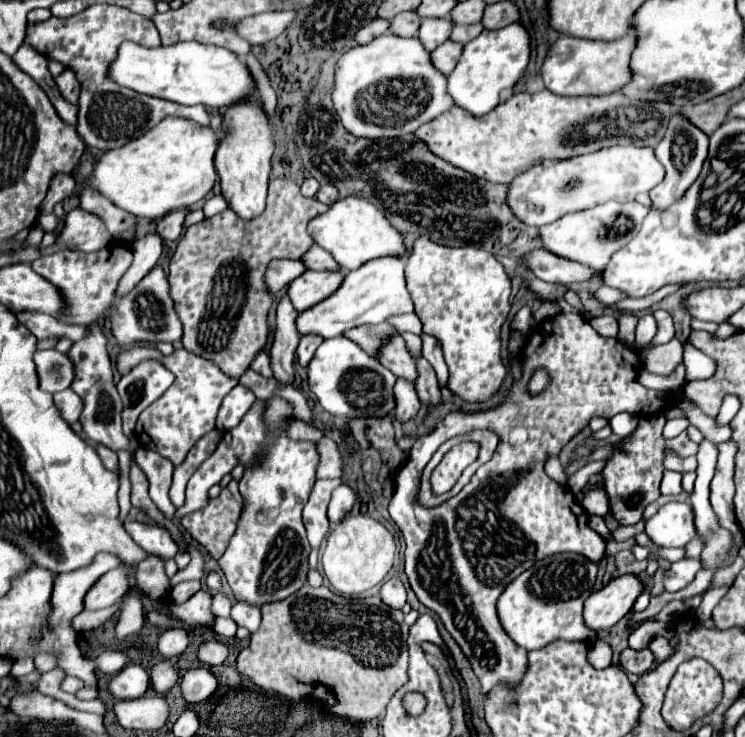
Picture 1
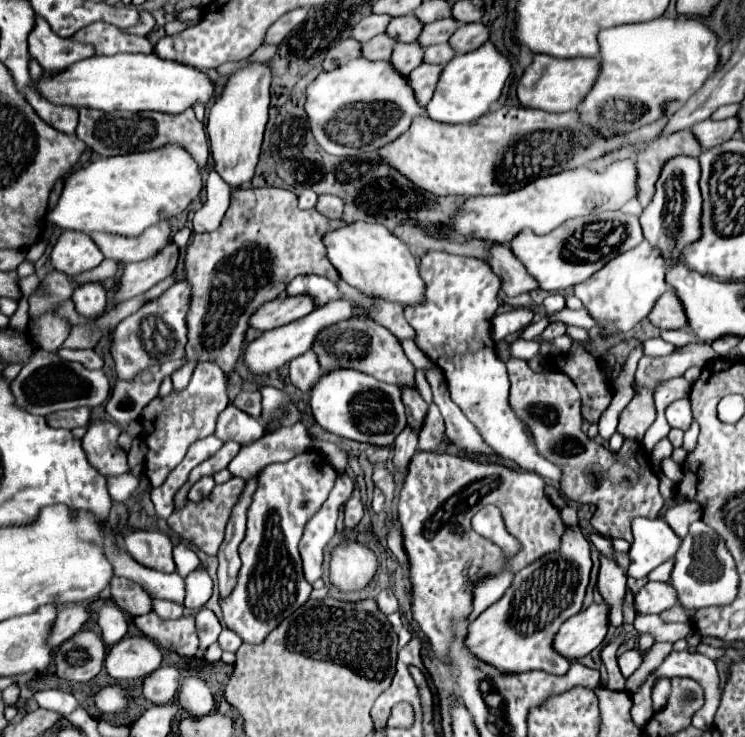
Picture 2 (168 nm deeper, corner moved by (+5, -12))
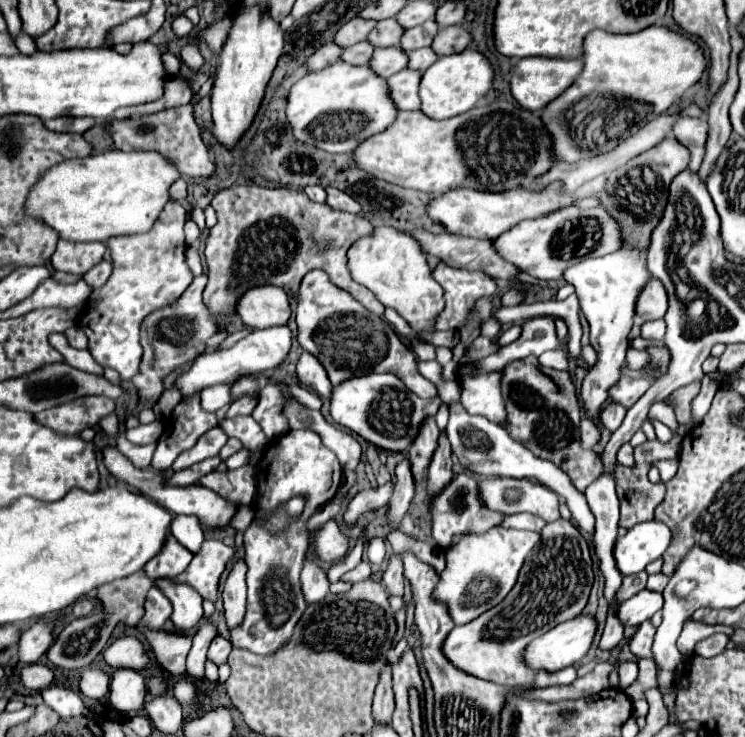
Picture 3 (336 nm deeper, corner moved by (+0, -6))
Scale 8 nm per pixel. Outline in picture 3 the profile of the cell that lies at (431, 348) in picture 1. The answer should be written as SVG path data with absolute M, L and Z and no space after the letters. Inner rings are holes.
M452 402L446 432L448 432L450 444L452 444L452 452L460 458L460 464L468 472L478 474L478 476L498 474L498 476L512 476L512 478L536 478L566 500L566 504L572 512L572 518L582 532L594 534L594 516L586 504L584 494L572 490L572 482L568 482L568 476L564 472L560 472L558 466L554 466L548 460L536 458L528 448L524 448L520 442L516 442L504 428L492 424L484 416L472 416L462 408L460 402Z

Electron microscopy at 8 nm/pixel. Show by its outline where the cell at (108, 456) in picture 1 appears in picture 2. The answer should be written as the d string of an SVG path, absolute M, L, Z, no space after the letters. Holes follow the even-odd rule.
M133 474L111 476L111 478L107 478L107 486L109 486L109 494L113 500L129 502L133 492L139 488L139 480Z

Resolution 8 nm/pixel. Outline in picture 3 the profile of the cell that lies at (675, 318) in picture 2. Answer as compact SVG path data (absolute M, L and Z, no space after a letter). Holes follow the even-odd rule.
M660 280L648 282L644 294L640 294L640 302L636 304L638 316L644 320L658 320L664 318L668 312L668 292Z

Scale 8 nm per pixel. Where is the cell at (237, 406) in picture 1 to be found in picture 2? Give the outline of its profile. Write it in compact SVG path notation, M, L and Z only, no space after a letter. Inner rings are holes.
M229 404L219 414L215 436L223 442L233 440L237 444L249 444L249 442L259 440L263 434L265 434L265 430L259 424L259 420L255 420L251 416L245 416L245 412L235 408L233 404Z

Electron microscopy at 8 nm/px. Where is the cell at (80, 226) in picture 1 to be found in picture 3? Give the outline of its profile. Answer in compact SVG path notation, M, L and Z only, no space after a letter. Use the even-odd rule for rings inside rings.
M60 240L56 252L52 254L54 270L86 274L92 266L96 266L106 252L104 242L70 242Z

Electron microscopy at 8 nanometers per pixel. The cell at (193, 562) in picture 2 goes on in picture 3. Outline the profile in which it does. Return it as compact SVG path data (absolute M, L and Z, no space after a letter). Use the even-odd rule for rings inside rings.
M176 516L172 520L170 532L178 538L178 542L188 548L192 554L196 554L204 542L204 534L200 528L200 522L196 516Z

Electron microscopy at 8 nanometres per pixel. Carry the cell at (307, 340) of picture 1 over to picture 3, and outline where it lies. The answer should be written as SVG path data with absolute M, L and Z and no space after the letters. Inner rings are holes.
M302 352L298 364L296 364L296 374L298 374L298 380L314 390L320 398L330 398L330 390L332 390L332 384L326 376L326 370L324 366L318 362L316 356L308 354L308 352Z

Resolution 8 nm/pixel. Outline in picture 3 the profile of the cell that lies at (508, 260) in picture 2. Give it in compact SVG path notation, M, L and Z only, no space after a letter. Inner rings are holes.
M416 230L416 234L412 234L424 252L438 256L442 262L448 262L448 266L452 268L462 268L462 270L484 270L488 272L492 278L500 278L500 280L518 280L520 270L516 266L512 266L510 262L506 262L498 252L494 242L488 240L478 240L478 238L464 238L464 236L454 236L454 234L430 234L426 230Z

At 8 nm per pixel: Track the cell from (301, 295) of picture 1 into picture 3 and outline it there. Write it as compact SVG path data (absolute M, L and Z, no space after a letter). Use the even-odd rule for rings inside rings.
M258 286L256 290L248 290L248 294L240 298L238 316L250 328L282 326L292 316L290 298L284 288Z

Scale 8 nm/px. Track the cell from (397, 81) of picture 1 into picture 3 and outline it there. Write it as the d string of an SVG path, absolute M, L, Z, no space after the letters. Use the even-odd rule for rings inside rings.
M340 60L332 66L326 66L324 70L310 72L302 80L298 80L290 90L286 114L300 142L306 142L308 146L316 146L326 152L354 152L366 138L370 138L372 134L380 134L396 122L398 106L390 96L388 82L378 76L370 66L354 66Z

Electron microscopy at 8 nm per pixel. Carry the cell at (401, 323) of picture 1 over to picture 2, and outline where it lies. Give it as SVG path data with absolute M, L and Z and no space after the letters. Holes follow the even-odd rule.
M404 340L401 342L401 345L407 358L410 360L413 366L415 366L416 369L425 371L433 365L431 360L425 356L421 350L419 350L414 340Z

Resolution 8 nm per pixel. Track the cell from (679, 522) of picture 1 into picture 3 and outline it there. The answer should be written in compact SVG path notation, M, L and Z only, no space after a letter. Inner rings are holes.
M640 522L628 530L626 536L616 540L616 566L620 566L624 576L642 572L650 562L666 552L670 542L672 532L664 522Z

